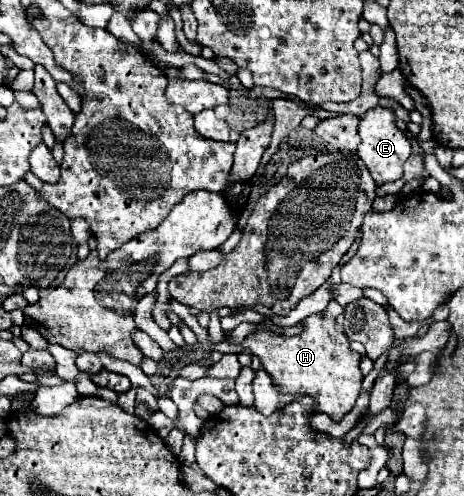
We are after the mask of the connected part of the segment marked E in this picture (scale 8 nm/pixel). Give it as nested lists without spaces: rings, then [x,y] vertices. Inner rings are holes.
[[[371,108],[361,116],[361,124],[359,124],[359,136],[361,136],[361,144],[357,150],[357,156],[365,162],[367,170],[371,172],[375,184],[383,184],[383,182],[395,182],[403,176],[403,162],[411,156],[411,140],[397,128],[395,124],[395,112],[391,108]]]

